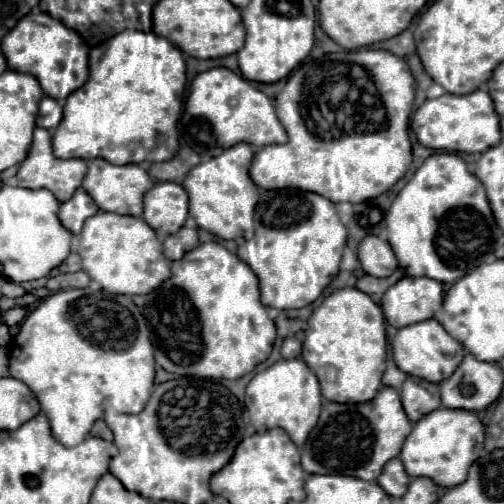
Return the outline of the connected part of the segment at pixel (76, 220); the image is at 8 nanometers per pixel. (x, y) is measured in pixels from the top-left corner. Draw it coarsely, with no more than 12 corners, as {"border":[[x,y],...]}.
{"border":[[78,188],[60,204],[58,218],[78,236],[84,220],[98,214],[94,200]]}

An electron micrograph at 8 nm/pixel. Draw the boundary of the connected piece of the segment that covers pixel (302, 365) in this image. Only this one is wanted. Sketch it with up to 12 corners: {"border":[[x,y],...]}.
{"border":[[302,358],[248,382],[256,432],[278,426],[302,446],[320,416],[318,378]]}

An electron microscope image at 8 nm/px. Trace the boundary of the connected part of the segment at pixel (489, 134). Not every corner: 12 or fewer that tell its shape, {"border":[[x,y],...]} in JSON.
{"border":[[484,90],[426,100],[410,128],[426,148],[484,152],[500,118]]}

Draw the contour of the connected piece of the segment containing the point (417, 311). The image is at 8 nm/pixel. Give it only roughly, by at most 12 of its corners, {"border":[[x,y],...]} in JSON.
{"border":[[404,276],[382,296],[394,328],[432,318],[444,288]]}

